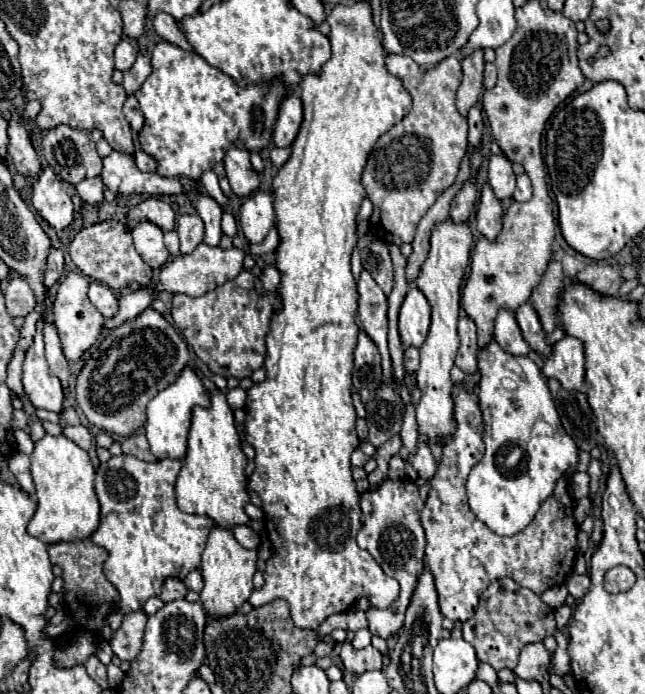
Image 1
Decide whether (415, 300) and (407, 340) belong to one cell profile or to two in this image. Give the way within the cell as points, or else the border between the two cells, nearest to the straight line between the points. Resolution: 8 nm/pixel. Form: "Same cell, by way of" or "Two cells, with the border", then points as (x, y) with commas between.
Same cell, by way of (404, 319)

